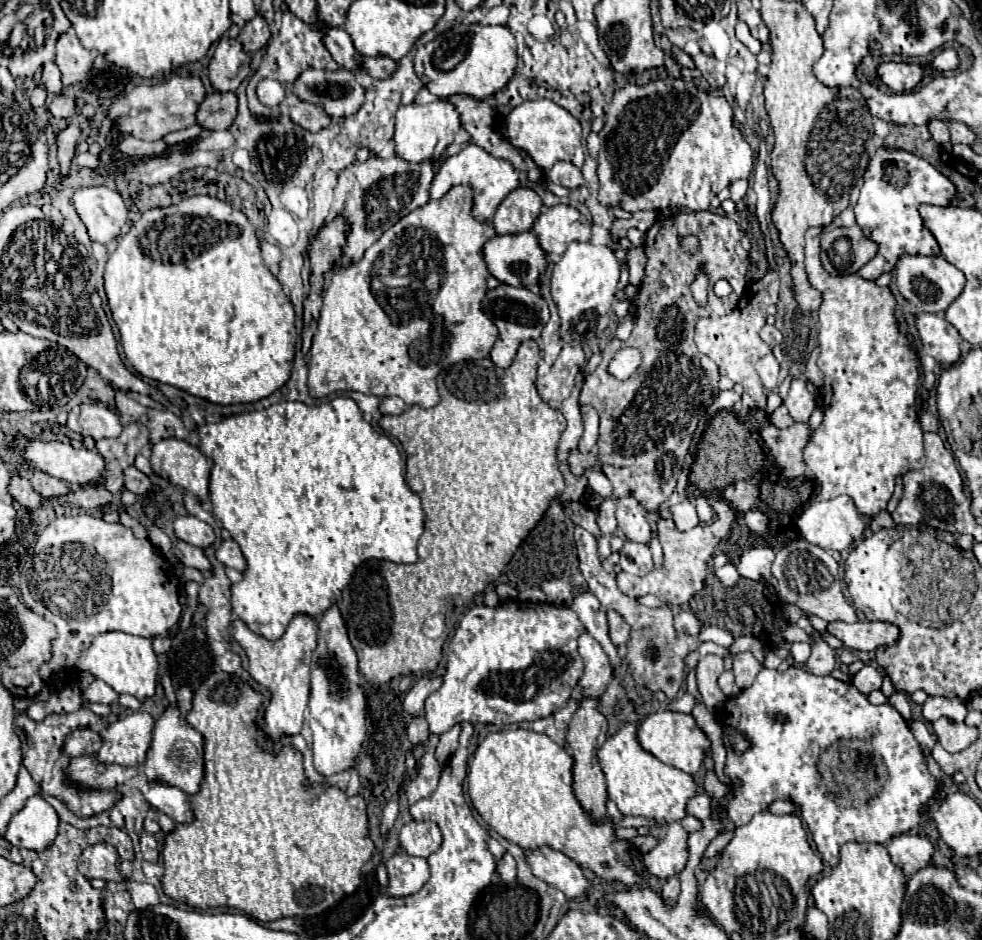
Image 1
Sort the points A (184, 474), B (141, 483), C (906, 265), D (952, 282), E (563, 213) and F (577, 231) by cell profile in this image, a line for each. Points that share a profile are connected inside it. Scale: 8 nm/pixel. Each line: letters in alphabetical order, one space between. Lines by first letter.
A
B
C D
E F

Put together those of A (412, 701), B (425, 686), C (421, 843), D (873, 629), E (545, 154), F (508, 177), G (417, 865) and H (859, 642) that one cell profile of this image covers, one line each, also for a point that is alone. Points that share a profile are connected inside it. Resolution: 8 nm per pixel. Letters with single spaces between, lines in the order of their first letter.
A B
C
D H
E
F
G

